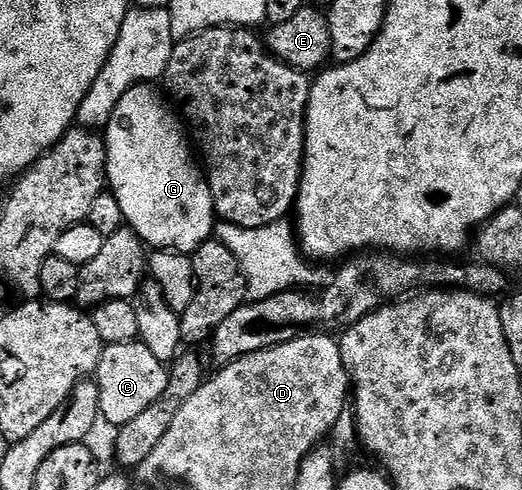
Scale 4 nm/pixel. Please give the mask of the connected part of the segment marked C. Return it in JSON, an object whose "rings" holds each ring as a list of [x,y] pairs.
{"rings":[[[138,342],[108,344],[103,349],[99,365],[95,367],[93,379],[99,387],[99,414],[104,421],[118,426],[137,418],[148,406],[153,406],[169,379],[169,368],[158,360],[145,345]]]}

